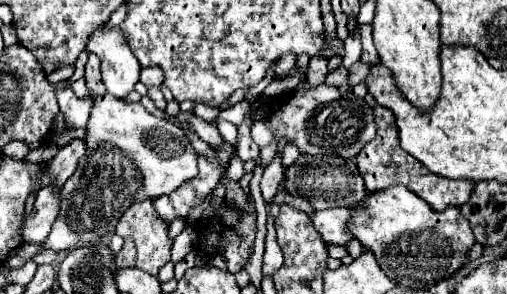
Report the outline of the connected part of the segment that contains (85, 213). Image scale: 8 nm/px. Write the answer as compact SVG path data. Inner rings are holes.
M78 79L72 85L72 91L76 97L90 97L92 99L92 111L90 119L86 125L86 155L78 163L74 175L66 181L60 193L60 217L56 219L56 225L52 227L48 239L42 243L42 247L52 249L52 251L68 251L68 249L78 249L86 243L98 243L104 235L114 233L116 221L128 205L144 199L156 199L160 195L176 191L184 181L190 181L196 177L198 167L196 167L196 151L192 149L190 141L186 139L184 131L178 129L176 125L156 119L150 115L140 103L124 103L112 95L92 95L90 89L86 87L84 79Z

